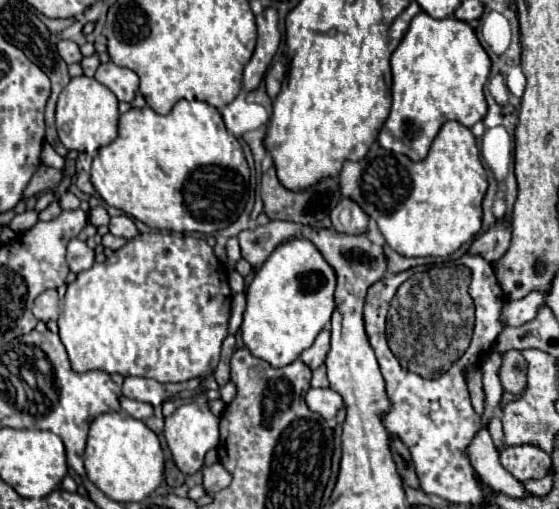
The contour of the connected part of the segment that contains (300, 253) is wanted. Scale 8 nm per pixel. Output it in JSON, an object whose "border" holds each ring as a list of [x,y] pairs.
{"border":[[[306,238],[282,242],[268,260],[254,272],[246,290],[248,304],[242,320],[242,340],[252,356],[266,360],[272,368],[282,368],[298,360],[334,312],[336,274],[318,248]]]}

